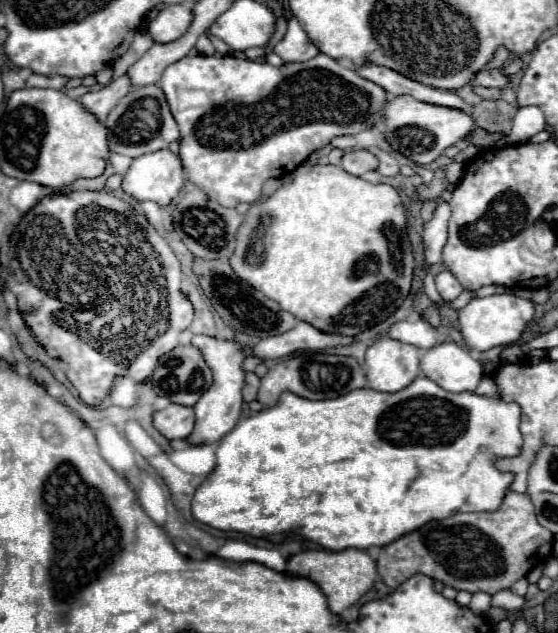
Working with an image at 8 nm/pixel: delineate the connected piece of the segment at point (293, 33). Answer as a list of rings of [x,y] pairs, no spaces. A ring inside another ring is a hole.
[[[289,16],[287,32],[283,40],[273,46],[273,52],[279,54],[285,62],[305,62],[315,58],[319,54],[319,48],[307,38],[299,20],[295,16]]]

